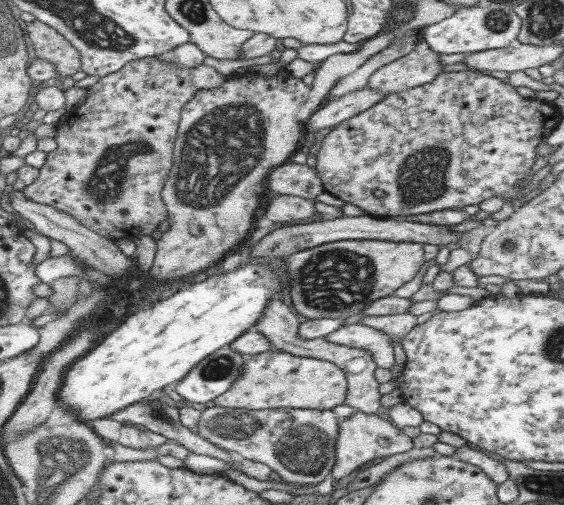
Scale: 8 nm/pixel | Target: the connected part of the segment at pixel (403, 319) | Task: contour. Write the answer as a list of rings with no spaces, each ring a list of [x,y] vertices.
[[[393,314],[391,316],[367,316],[361,320],[365,326],[387,332],[391,337],[393,348],[395,348],[395,358],[397,365],[405,365],[407,363],[407,355],[403,346],[403,341],[408,335],[419,326],[419,316],[415,314]]]

